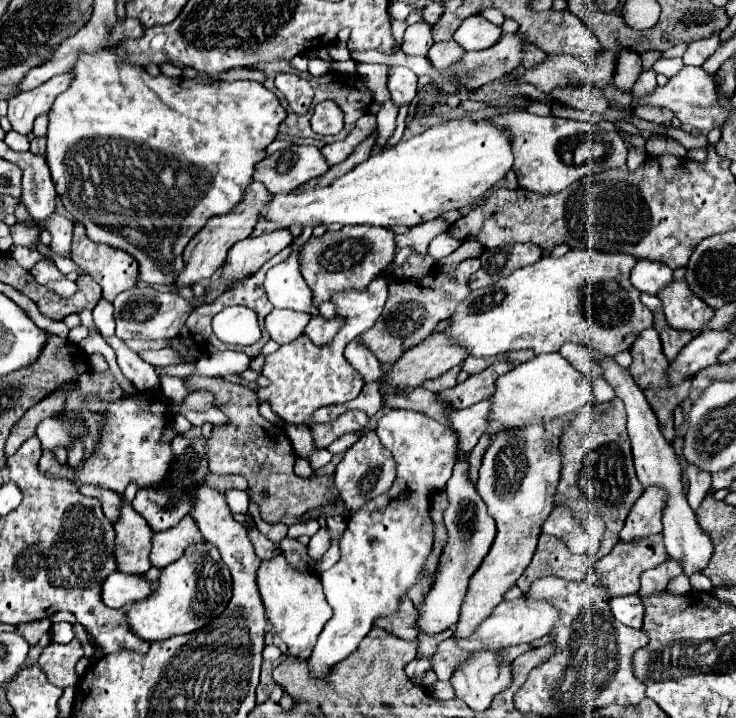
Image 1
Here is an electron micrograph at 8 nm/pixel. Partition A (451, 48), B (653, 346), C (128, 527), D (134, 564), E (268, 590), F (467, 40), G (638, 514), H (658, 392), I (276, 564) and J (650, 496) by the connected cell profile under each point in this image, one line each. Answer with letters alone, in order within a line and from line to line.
A
B H
C D
E I
F
G J

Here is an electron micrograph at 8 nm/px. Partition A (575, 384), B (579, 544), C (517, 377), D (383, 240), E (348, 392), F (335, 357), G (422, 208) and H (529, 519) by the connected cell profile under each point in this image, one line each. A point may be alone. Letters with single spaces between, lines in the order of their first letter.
A C
B
D
E F
G
H

